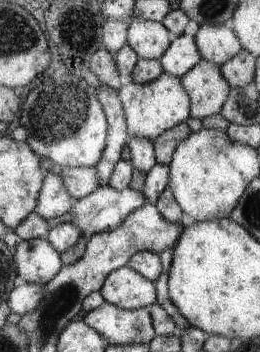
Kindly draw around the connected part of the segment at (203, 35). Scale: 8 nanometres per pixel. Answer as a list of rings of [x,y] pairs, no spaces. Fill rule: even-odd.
[[[202,24],[195,35],[202,59],[221,66],[243,49],[233,29],[220,25]]]

